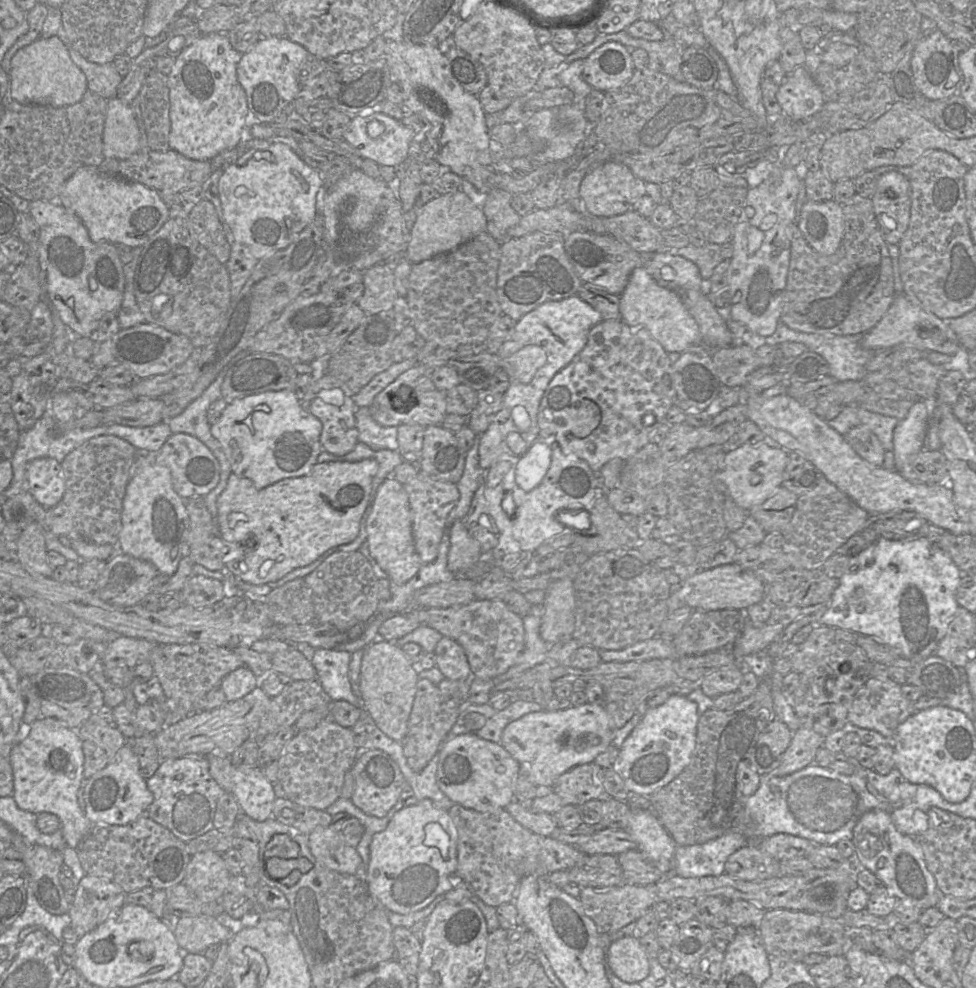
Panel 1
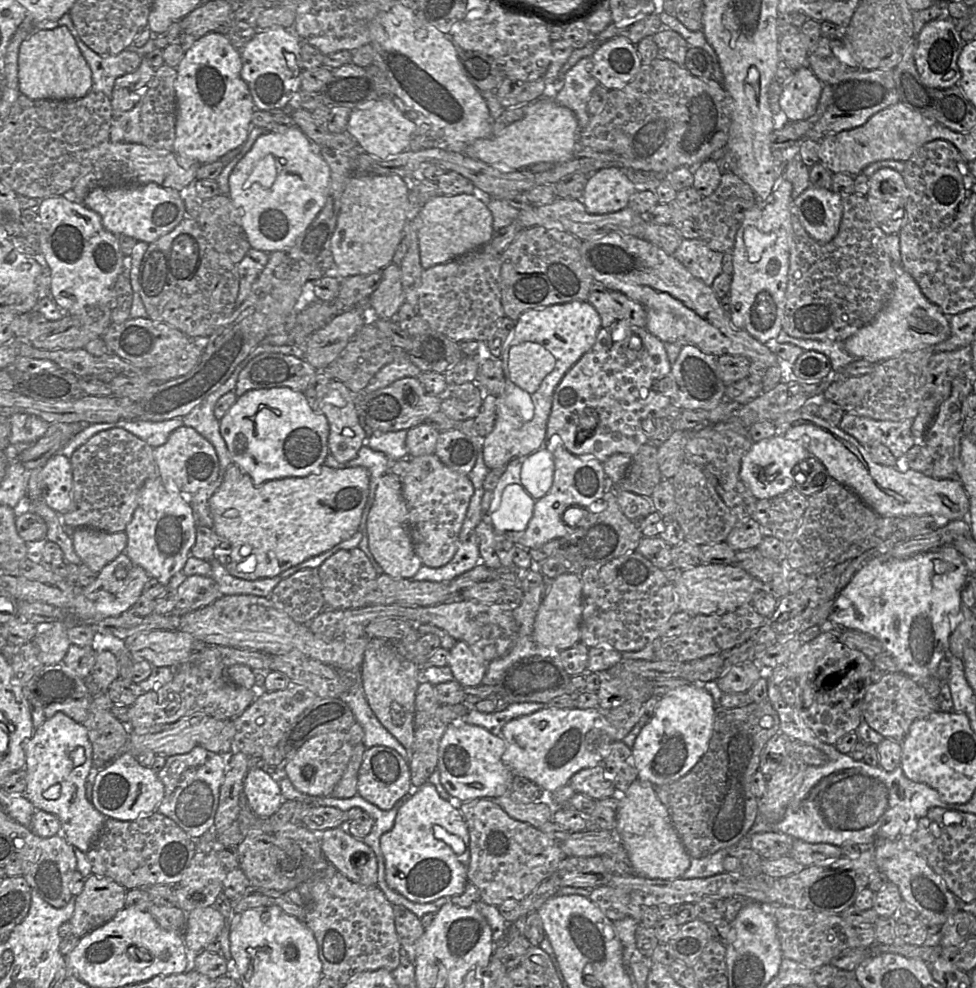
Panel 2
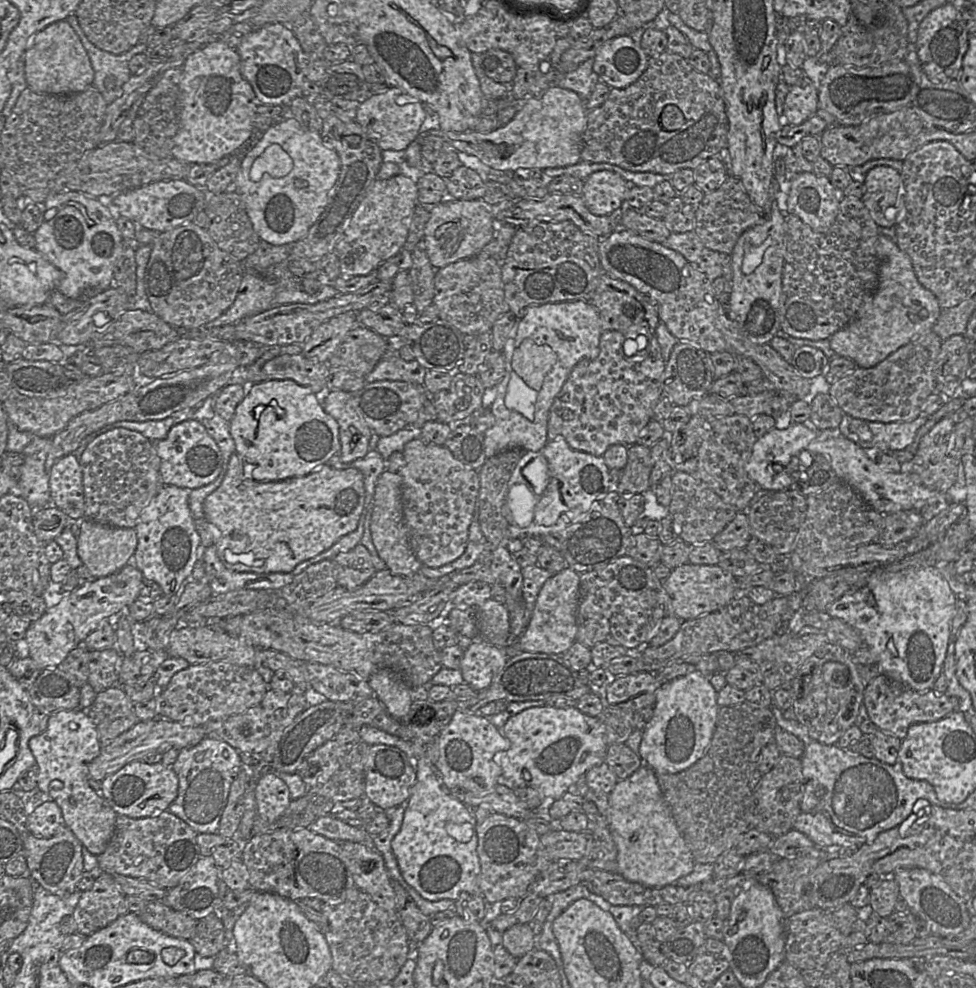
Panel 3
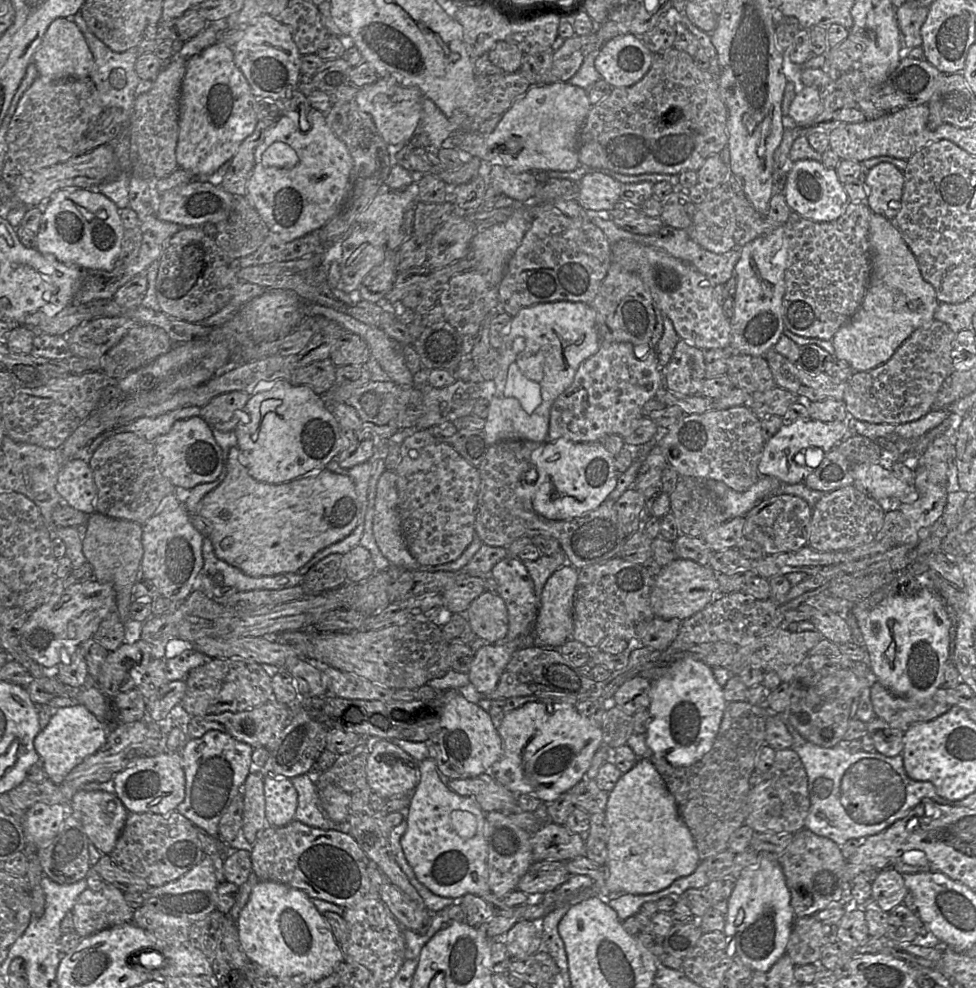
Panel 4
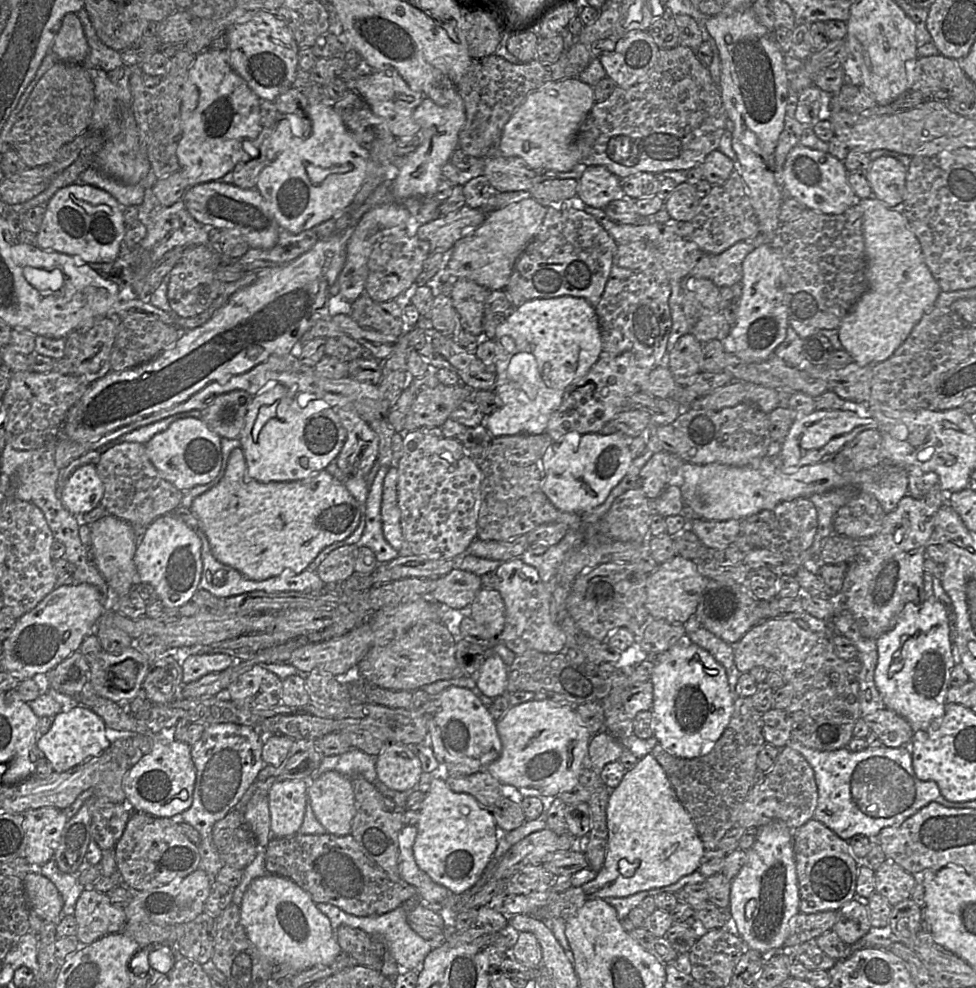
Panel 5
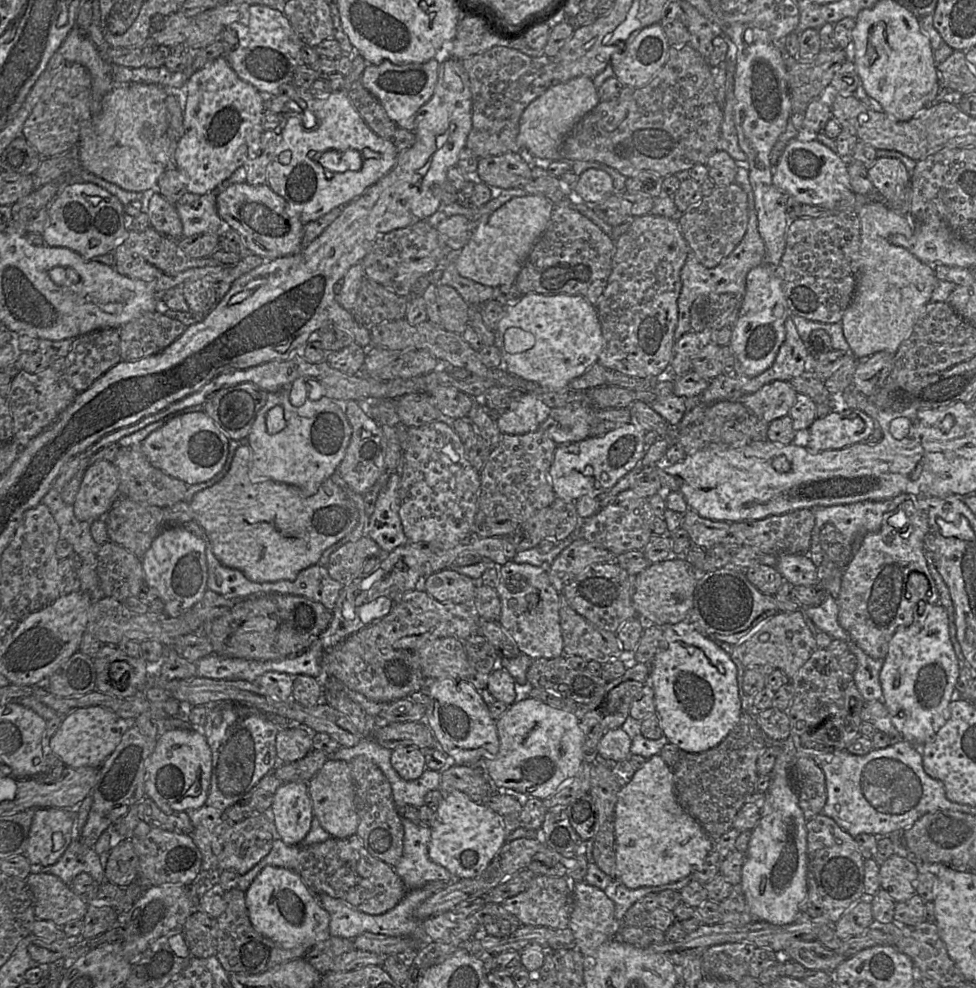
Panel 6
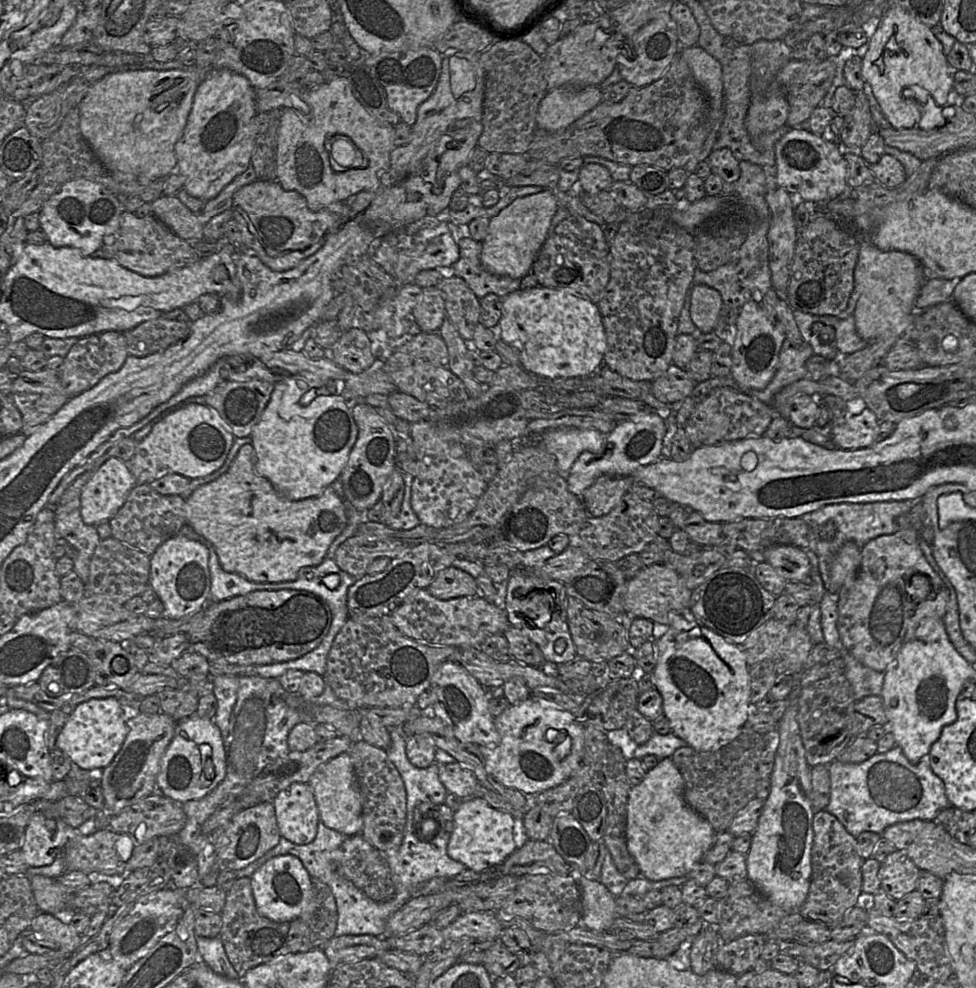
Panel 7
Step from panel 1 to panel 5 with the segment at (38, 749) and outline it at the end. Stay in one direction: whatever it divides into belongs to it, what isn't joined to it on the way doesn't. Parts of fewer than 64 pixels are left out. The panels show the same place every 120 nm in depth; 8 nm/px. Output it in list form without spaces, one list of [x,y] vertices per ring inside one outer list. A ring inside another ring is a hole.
[[[78,705],[54,717],[52,726],[38,740],[37,747],[51,762],[55,772],[65,772],[101,755],[110,747],[106,728],[104,720],[97,713],[88,707]],[[91,798],[91,839],[103,851],[113,849],[120,840],[131,815],[126,804]]]

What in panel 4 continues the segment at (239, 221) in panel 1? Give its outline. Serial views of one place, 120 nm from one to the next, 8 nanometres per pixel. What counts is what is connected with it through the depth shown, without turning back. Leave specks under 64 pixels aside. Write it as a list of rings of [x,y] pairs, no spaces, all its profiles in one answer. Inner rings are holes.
[[[310,109],[305,117],[310,121],[310,128],[306,133],[300,131],[299,119],[300,114],[297,112],[288,112],[278,117],[276,124],[267,131],[263,142],[255,149],[255,165],[246,184],[246,198],[268,231],[276,233],[284,242],[320,229],[334,215],[353,167],[346,145],[329,128],[324,113]]]

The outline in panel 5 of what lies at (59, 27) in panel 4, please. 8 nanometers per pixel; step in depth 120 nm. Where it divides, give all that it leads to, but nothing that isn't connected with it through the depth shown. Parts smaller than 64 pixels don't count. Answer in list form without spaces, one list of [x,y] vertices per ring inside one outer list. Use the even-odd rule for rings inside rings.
[[[77,13],[64,16],[51,48],[58,61],[82,64],[89,53],[83,26]]]

